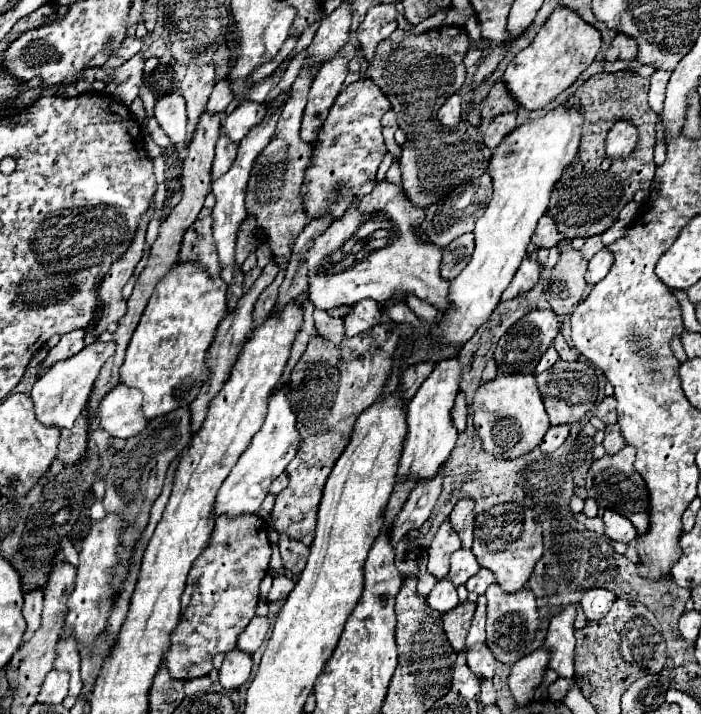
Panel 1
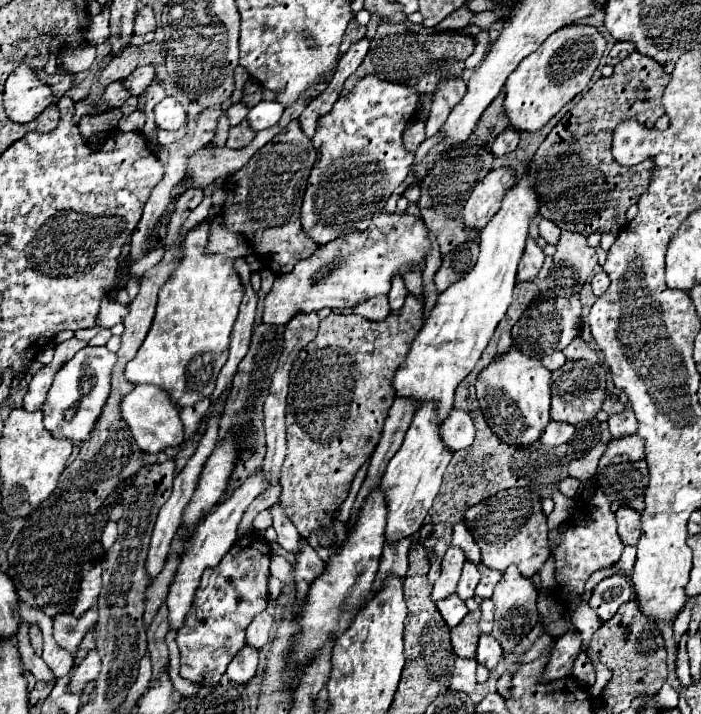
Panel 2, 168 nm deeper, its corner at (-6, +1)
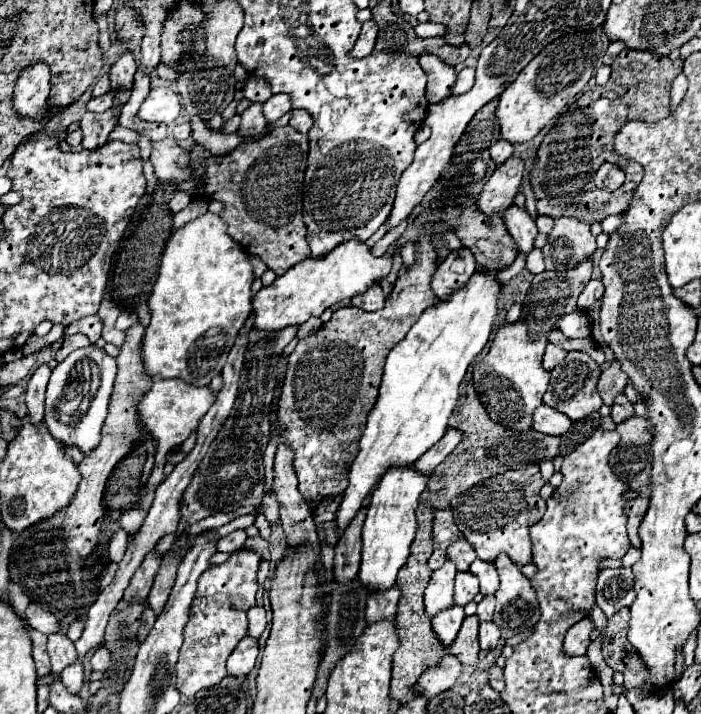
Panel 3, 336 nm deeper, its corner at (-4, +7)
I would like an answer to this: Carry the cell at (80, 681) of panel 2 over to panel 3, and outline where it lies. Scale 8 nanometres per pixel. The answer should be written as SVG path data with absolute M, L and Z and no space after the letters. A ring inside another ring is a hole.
M106 647L96 649L90 659L90 665L92 665L92 671L106 671L110 667L110 651Z

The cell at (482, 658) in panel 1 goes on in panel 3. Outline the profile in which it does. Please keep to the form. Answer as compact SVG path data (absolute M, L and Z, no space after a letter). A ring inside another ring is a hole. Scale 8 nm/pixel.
M480 623L480 649L492 651L500 641L500 631L494 623Z

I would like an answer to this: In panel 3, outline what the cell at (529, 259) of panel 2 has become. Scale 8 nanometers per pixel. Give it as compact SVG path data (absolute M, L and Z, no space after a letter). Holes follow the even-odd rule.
M512 205L504 211L504 223L506 223L514 243L518 245L518 251L530 253L534 249L534 239L538 235L538 229L536 229L534 219L528 215L528 211Z

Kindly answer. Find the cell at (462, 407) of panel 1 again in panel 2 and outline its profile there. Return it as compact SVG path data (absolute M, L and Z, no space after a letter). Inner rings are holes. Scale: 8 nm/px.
M454 409L450 413L450 417L448 417L448 421L444 421L440 425L440 437L442 437L444 447L448 451L452 451L452 453L472 445L472 441L474 441L474 425L472 425L470 415L466 415L466 411Z

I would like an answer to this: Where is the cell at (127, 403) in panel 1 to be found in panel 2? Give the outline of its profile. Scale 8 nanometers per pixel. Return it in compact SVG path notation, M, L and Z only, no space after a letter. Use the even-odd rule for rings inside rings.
M136 385L122 401L122 417L128 421L136 443L146 453L160 453L166 447L180 447L184 443L184 425L180 421L180 407L172 405L170 393L156 385Z

